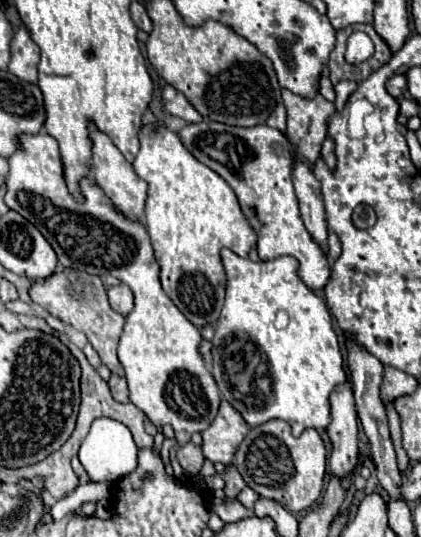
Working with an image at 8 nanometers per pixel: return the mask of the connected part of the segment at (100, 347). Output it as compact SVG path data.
M59 270L59 272L55 272L55 276L51 276L51 280L35 282L31 286L29 294L31 294L31 300L35 304L47 308L53 316L57 316L63 322L69 322L77 330L81 330L87 336L87 340L93 344L93 348L97 350L97 354L103 360L103 364L111 372L115 370L115 374L123 376L121 366L119 366L119 372L117 372L117 364L119 364L119 360L117 360L117 344L119 344L123 326L125 326L125 318L109 306L107 292L105 292L99 276L77 272L77 290L75 290L71 286L71 282L69 282L69 270Z

